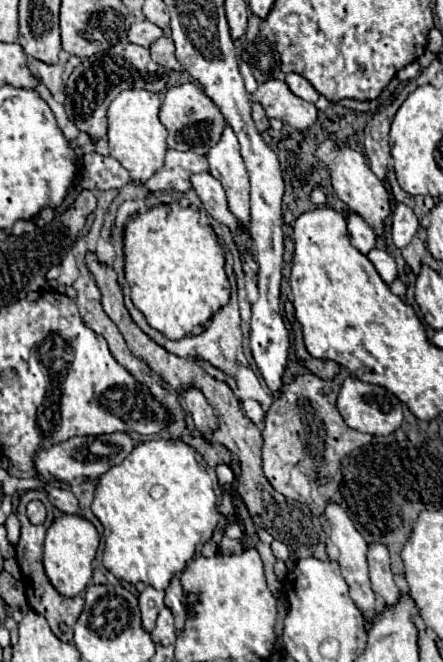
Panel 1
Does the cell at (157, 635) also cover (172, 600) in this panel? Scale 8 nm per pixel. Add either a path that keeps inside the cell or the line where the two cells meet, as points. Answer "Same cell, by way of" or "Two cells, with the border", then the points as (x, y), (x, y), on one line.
Two cells, with the border (166, 607), (168, 607), (168, 609), (172, 611), (175, 617), (175, 628), (177, 635)

